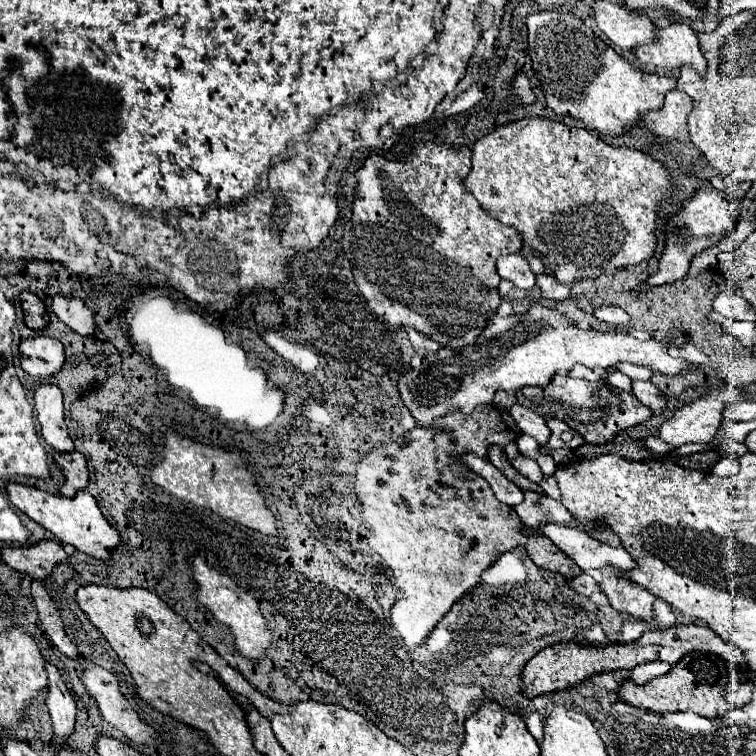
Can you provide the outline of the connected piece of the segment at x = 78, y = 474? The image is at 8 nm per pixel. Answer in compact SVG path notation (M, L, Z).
M73 451L73 453L55 453L57 463L63 467L67 479L61 485L61 493L65 497L75 495L77 491L85 489L89 485L89 471L87 471L87 459L83 453Z

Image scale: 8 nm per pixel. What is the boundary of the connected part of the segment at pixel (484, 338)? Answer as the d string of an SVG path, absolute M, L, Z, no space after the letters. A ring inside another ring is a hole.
M533 303L531 309L523 315L511 315L511 317L491 317L487 321L485 331L479 335L479 339L463 347L459 351L453 349L439 349L437 353L429 355L427 361L423 361L421 369L411 369L399 379L399 393L405 403L405 407L411 411L411 415L417 419L419 425L429 425L433 419L447 415L449 411L463 411L471 413L479 405L489 405L493 403L495 391L515 391L525 385L537 385L545 387L551 377L559 371L571 371L575 365L585 365L589 369L595 367L617 367L619 363L633 363L633 365L645 365L653 371L659 371L667 377L679 375L683 371L697 369L691 361L683 357L671 357L669 355L669 345L661 343L653 337L635 337L631 333L621 333L621 331L597 331L597 329L581 329L575 323L571 323L561 311L549 309L541 303Z

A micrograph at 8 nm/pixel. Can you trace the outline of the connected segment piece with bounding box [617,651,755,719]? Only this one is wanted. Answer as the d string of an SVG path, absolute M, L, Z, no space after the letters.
M699 651L699 653L685 655L667 675L653 679L651 683L635 685L633 681L625 681L617 693L623 701L657 713L693 711L701 717L715 719L729 713L733 707L745 707L751 701L753 691L755 691L755 685L745 677L741 681L731 679L731 671L727 663L723 663L723 659L719 659L717 655L703 655Z

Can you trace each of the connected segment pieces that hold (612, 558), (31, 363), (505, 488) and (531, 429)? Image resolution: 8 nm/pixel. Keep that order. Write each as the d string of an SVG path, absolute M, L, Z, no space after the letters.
M558 523L545 524L535 531L549 537L583 571L597 569L607 563L613 563L621 569L635 569L635 559L631 555L619 555L619 549L591 539L585 531L571 529Z
M39 335L33 339L25 339L19 345L19 353L21 353L21 367L31 377L39 379L53 377L65 365L65 349L61 341L53 337Z
M465 455L465 457L463 457L463 463L465 463L471 471L475 471L477 475L481 475L481 477L491 485L495 497L497 497L501 503L505 503L505 505L509 505L509 507L515 507L515 505L519 505L519 503L523 501L523 491L521 491L515 483L511 483L511 481L509 481L497 467L493 467L489 461L485 461L485 459L481 459L481 457L475 457L475 455Z
M513 405L513 407L509 409L509 413L513 415L517 427L519 427L523 433L535 437L539 445L547 445L547 443L549 443L551 431L549 431L549 427L547 427L547 423L545 423L545 419L543 419L541 415L533 413L531 409L527 409L527 407L523 407L523 405Z

